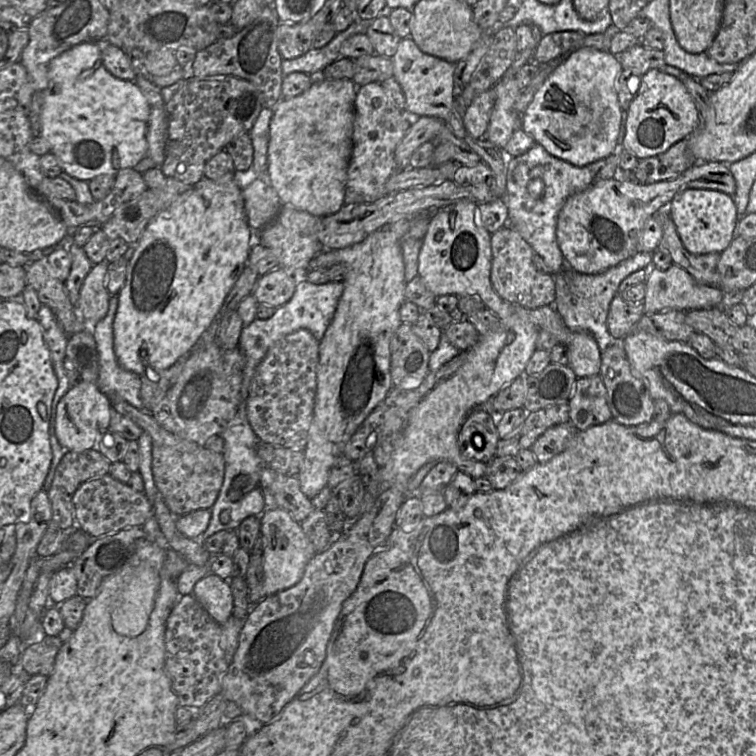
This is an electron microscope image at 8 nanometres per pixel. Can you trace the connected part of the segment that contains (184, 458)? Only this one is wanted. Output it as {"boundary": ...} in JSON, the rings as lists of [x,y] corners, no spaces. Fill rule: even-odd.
{"boundary":[[[109,394],[107,397],[114,411],[130,419],[150,435],[153,478],[170,512],[177,518],[199,509],[211,509],[224,480],[223,453],[212,452],[167,431],[156,422],[151,413],[136,409],[117,394]]]}

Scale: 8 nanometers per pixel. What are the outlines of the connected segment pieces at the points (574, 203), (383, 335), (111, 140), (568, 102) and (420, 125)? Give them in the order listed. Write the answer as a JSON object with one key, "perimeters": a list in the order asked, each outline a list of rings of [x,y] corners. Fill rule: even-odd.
{"perimeters":[[[[709,161],[705,163],[697,163],[691,168],[685,170],[678,176],[671,178],[671,179],[666,179],[666,180],[661,180],[655,183],[651,184],[642,184],[639,183],[635,180],[633,180],[630,177],[622,177],[622,174],[620,173],[617,177],[613,177],[611,179],[606,179],[606,180],[596,180],[594,181],[587,189],[584,191],[578,192],[572,196],[570,196],[566,202],[564,203],[563,207],[558,213],[557,217],[557,225],[556,225],[556,239],[557,239],[557,244],[563,254],[563,257],[566,262],[565,267],[569,267],[573,269],[574,271],[577,271],[582,274],[589,274],[589,275],[594,275],[594,274],[599,274],[607,269],[616,266],[620,262],[634,256],[636,253],[640,251],[640,243],[641,243],[641,238],[642,234],[646,225],[646,222],[648,219],[654,215],[660,208],[662,208],[665,205],[669,205],[670,201],[674,198],[674,196],[686,189],[689,188],[696,188],[696,189],[713,189],[717,191],[722,191],[730,196],[734,196],[735,191],[736,191],[736,182],[733,174],[731,173],[729,169],[729,165],[719,162],[719,161]]],[[[387,227],[380,228],[364,239],[363,241],[350,245],[343,249],[338,250],[324,250],[317,254],[309,263],[309,268],[331,268],[334,265],[344,265],[346,267],[346,276],[343,280],[344,291],[338,301],[333,319],[329,324],[323,338],[319,342],[319,359],[316,368],[317,387],[314,399],[314,409],[311,425],[308,433],[308,441],[304,448],[304,462],[298,474],[301,491],[309,498],[314,498],[328,483],[329,471],[335,459],[343,455],[344,448],[358,427],[363,423],[367,416],[386,398],[388,393],[393,388],[390,376],[390,340],[394,332],[401,325],[399,316],[399,309],[405,301],[405,268],[403,255],[401,250],[401,241],[388,229]]],[[[82,42],[54,57],[48,64],[48,86],[44,89],[43,103],[40,112],[41,134],[50,144],[51,152],[56,156],[62,170],[79,180],[90,181],[101,174],[115,176],[120,170],[133,168],[147,156],[146,133],[151,106],[133,80],[123,80],[113,76],[103,65],[101,50],[97,43]]],[[[595,48],[569,52],[548,75],[521,118],[521,129],[550,155],[576,167],[606,159],[615,149],[622,120],[617,79],[623,67],[617,56]]],[[[420,116],[412,119],[410,129],[395,149],[395,161],[399,167],[407,166],[413,152],[422,144],[434,141],[445,122],[432,116]]]]}

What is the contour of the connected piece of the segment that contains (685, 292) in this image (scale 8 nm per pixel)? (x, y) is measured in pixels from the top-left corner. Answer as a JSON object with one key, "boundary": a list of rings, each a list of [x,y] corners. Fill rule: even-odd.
{"boundary":[[[674,263],[665,271],[657,268],[651,269],[645,285],[646,294],[643,304],[644,314],[647,315],[667,309],[690,311],[719,307],[724,293],[719,287],[698,283],[689,272]]]}

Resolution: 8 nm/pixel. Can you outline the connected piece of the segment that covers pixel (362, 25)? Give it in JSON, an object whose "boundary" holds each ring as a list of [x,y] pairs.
{"boundary":[[[356,19],[347,29],[338,32],[334,38],[324,47],[312,48],[305,54],[294,59],[283,59],[281,62],[283,75],[292,72],[304,72],[314,78],[340,56],[340,47],[349,37],[365,33],[368,25],[373,20]]]}

